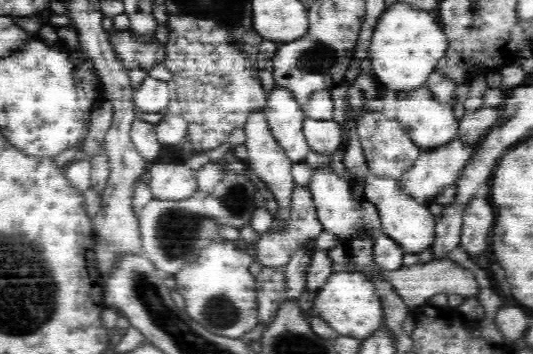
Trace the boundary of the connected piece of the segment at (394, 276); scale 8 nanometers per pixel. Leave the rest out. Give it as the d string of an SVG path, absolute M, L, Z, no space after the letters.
M447 258L446 260L433 260L429 263L420 263L414 266L402 266L395 271L381 270L375 273L381 274L391 286L395 288L395 292L401 296L401 299L413 311L429 302L429 299L439 293L457 293L467 298L469 296L477 296L479 284L475 280L474 273L465 269L459 264Z

